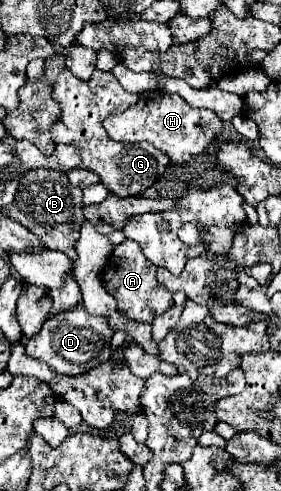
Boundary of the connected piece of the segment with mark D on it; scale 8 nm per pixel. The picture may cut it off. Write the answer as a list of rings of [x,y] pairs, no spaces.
[[[77,306],[65,314],[57,314],[55,318],[49,318],[35,338],[23,338],[21,342],[25,344],[29,356],[47,362],[53,370],[61,374],[77,376],[109,360],[111,336],[113,336],[113,328],[109,326],[107,318],[91,316],[83,306]]]

